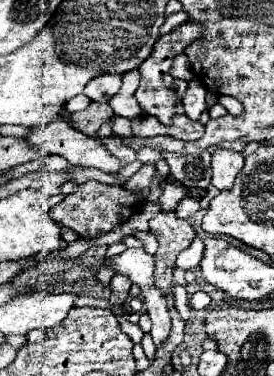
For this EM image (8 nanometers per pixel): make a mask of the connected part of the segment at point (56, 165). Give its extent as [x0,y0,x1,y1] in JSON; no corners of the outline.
[44,156,70,172]

